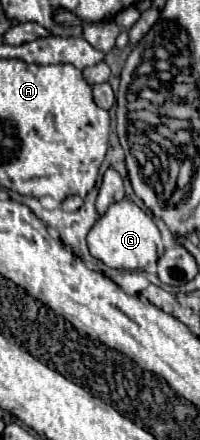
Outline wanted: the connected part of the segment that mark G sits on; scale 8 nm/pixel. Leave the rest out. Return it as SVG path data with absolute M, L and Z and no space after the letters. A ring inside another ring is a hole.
M128 199L112 203L112 207L108 207L108 211L98 217L92 231L88 231L86 241L90 253L114 269L144 269L150 261L160 259L160 255L164 253L164 243L152 215L142 211L134 201Z

